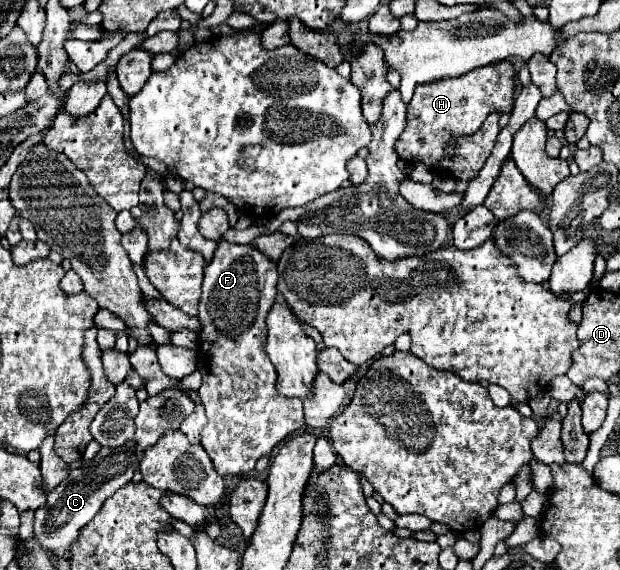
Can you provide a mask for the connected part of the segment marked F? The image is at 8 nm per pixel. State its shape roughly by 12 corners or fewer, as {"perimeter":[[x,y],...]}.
{"perimeter":[[222,240],[206,266],[200,442],[248,474],[304,426],[264,352],[276,262]]}

